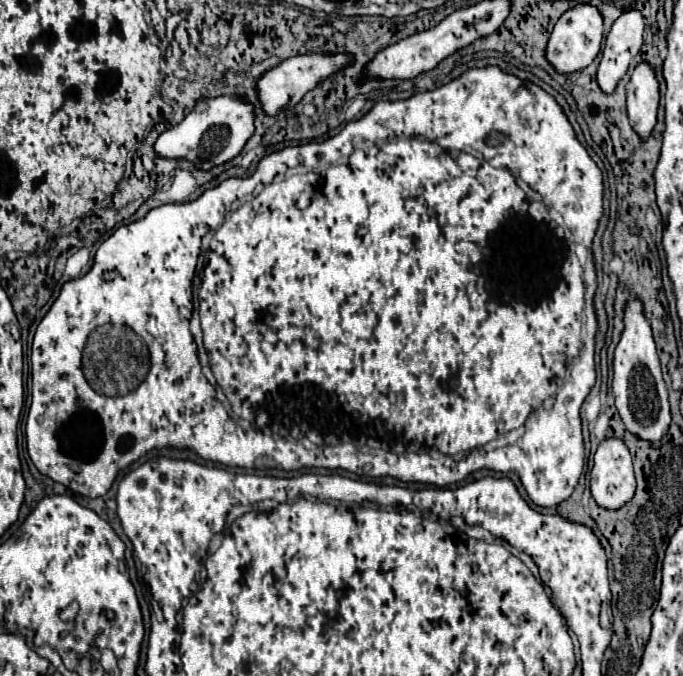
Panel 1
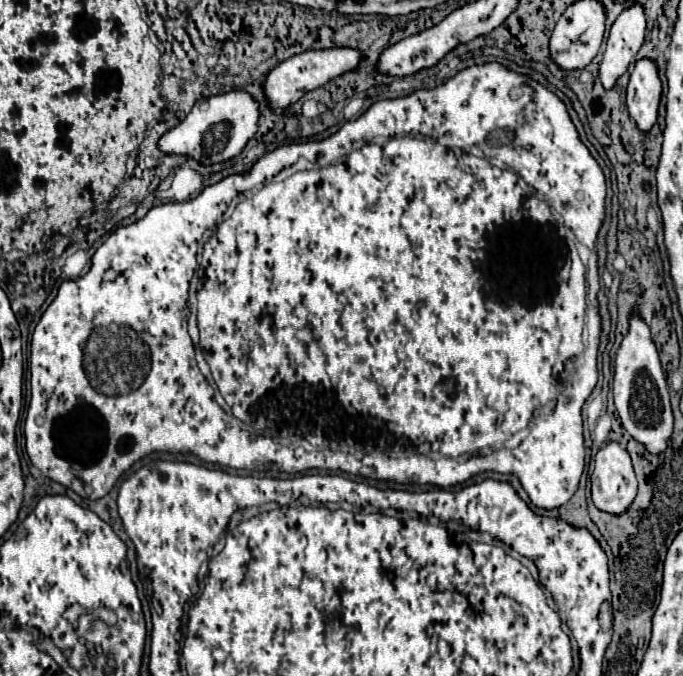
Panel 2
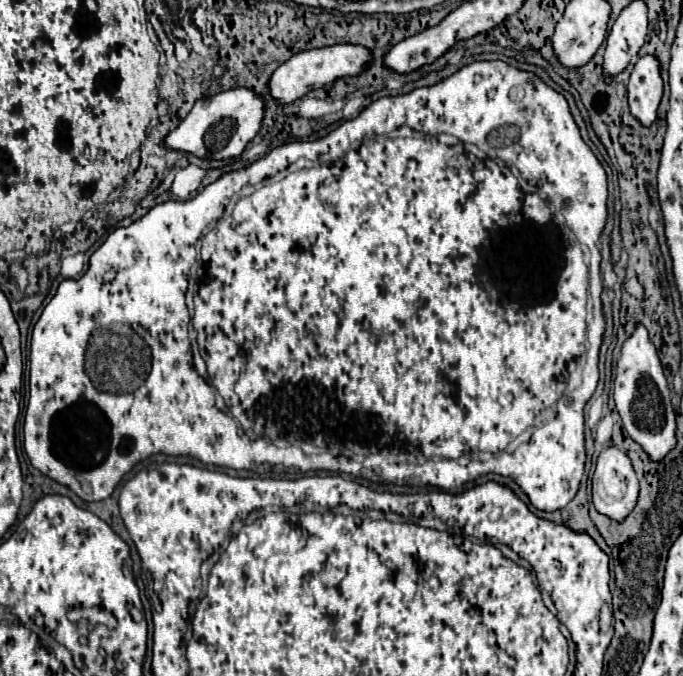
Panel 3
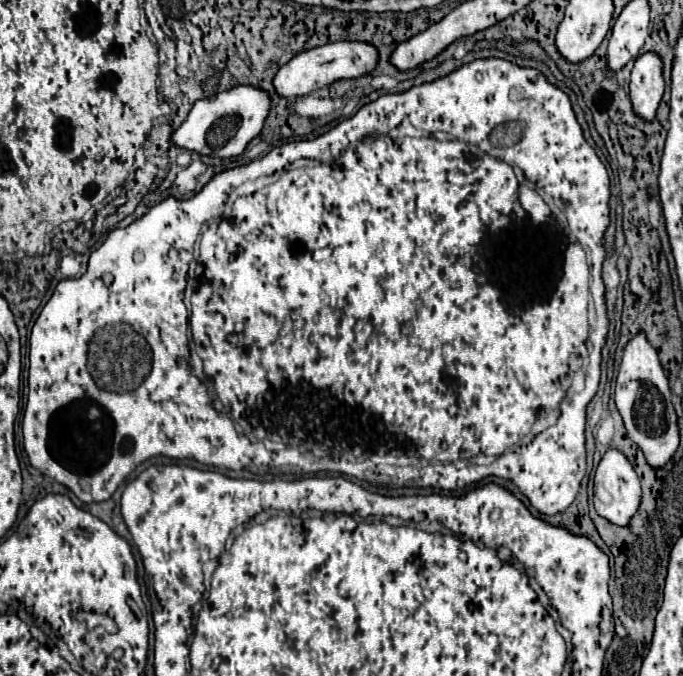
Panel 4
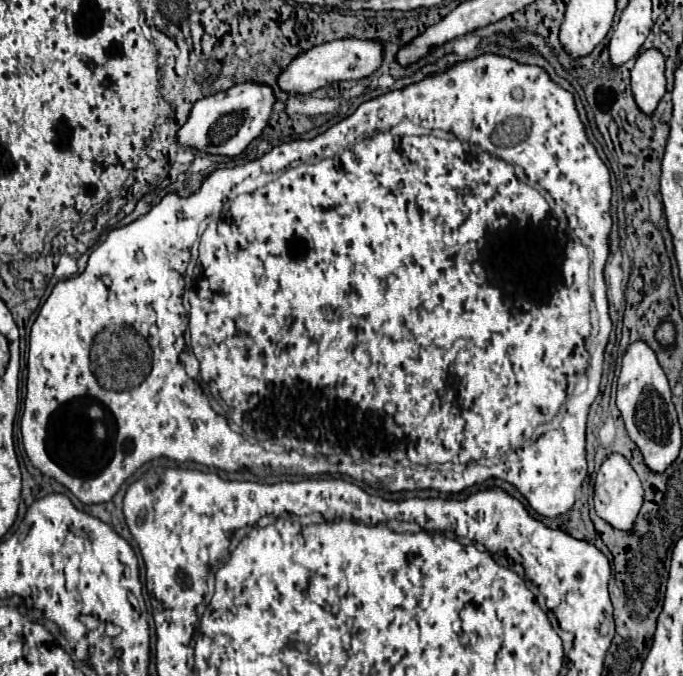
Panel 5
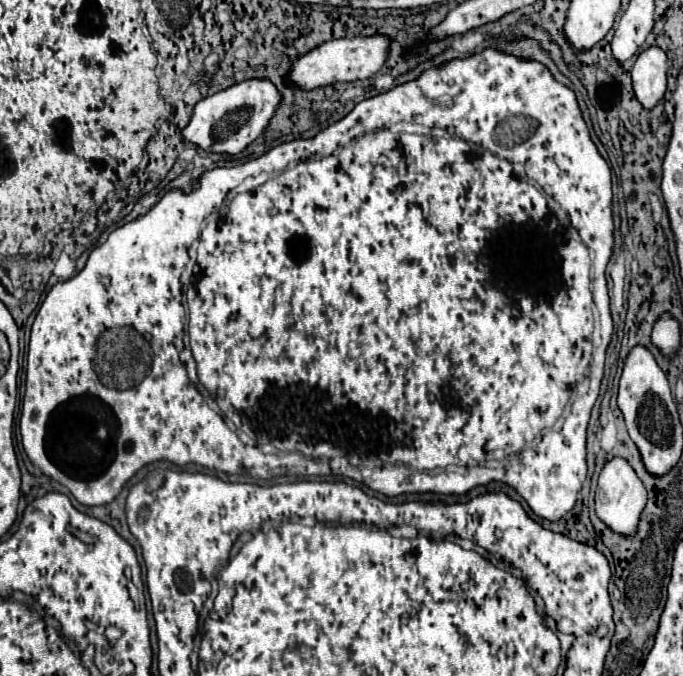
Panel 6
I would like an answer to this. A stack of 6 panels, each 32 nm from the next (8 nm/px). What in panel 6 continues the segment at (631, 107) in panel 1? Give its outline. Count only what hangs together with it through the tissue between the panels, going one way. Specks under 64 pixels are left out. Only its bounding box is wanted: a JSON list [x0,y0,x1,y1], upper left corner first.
[632,46,666,110]

